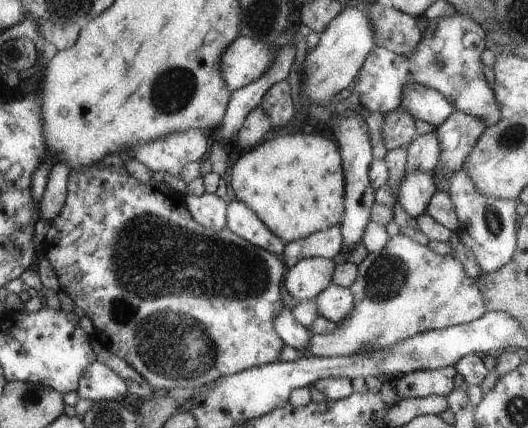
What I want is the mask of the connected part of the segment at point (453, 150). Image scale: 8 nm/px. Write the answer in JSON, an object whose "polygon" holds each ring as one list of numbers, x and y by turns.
{"polygon":[[454,110,442,125,435,128,436,137,440,142,438,165,430,172,435,184,462,167,470,150,486,128,482,120,458,110]]}

